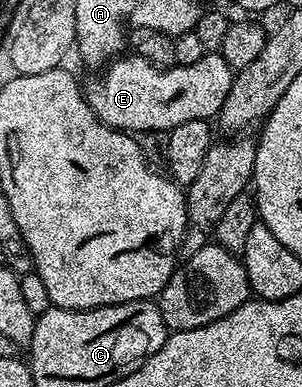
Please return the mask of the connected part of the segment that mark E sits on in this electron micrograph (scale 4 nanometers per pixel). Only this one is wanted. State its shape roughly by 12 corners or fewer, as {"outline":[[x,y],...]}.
{"outline":[[119,56],[85,90],[131,135],[217,118],[236,70]]}

